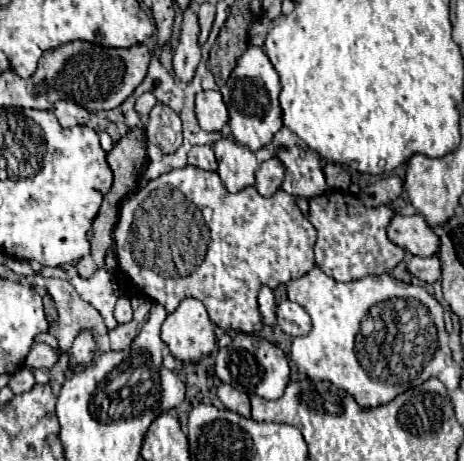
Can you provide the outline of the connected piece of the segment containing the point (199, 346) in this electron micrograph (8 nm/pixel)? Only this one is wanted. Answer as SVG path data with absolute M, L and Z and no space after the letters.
M186 297L162 323L162 341L180 361L196 363L216 347L214 325L202 301Z

